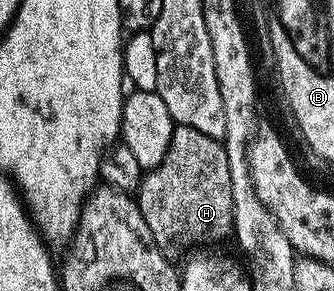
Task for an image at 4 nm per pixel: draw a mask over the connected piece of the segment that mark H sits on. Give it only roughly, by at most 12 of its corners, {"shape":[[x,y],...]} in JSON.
{"shape":[[176,125],[135,199],[163,250],[228,237],[224,143]]}

